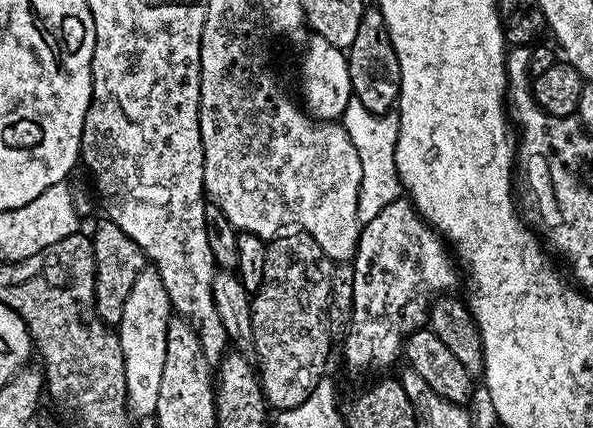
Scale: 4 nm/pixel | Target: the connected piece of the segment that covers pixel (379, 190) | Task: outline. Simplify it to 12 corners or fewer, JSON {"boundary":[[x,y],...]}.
{"boundary":[[352,99],[341,124],[361,159],[360,222],[400,200],[399,119]]}

